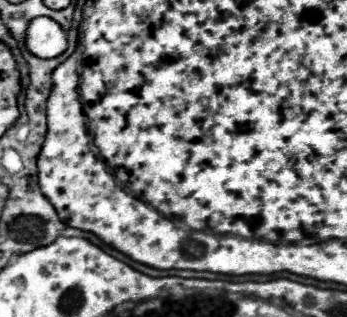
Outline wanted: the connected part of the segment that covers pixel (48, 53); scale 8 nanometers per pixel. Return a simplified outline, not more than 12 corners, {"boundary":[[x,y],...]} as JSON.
{"boundary":[[36,17],[26,47],[40,59],[66,51],[68,37],[54,19]]}

